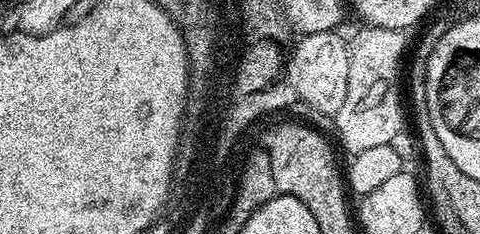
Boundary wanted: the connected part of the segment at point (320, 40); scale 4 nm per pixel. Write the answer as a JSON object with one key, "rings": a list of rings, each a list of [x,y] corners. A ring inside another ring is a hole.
{"rings":[[[332,30],[315,32],[300,39],[301,43],[288,51],[287,75],[294,84],[296,97],[321,114],[335,116],[347,96],[347,72],[349,68],[349,42]]]}

